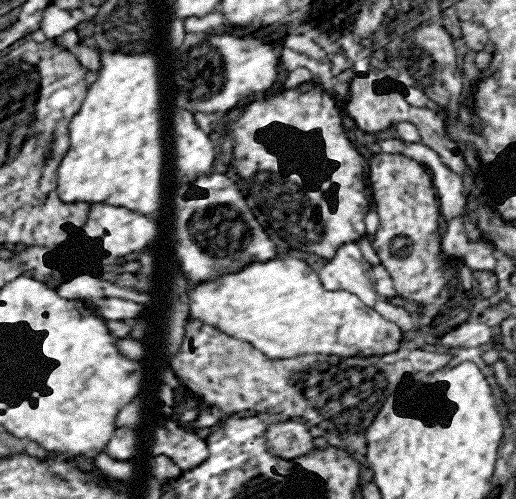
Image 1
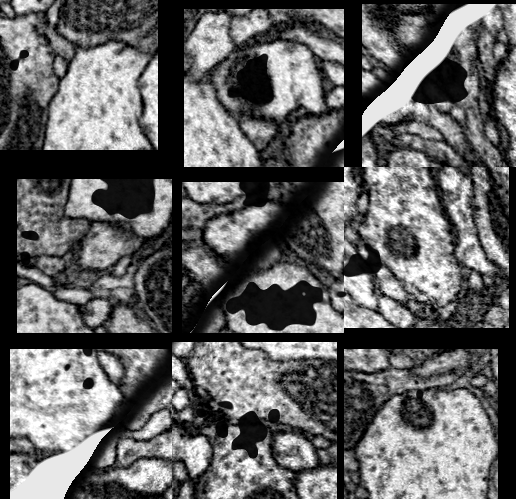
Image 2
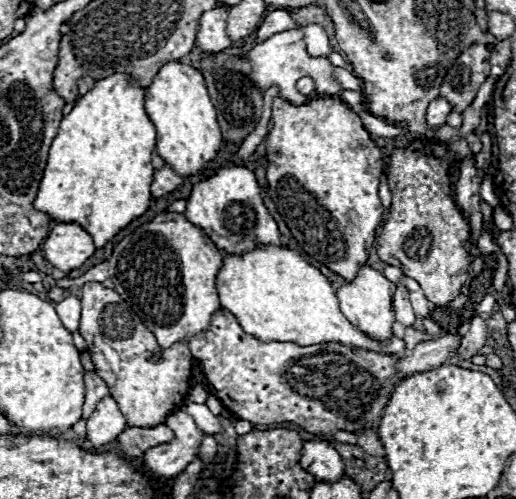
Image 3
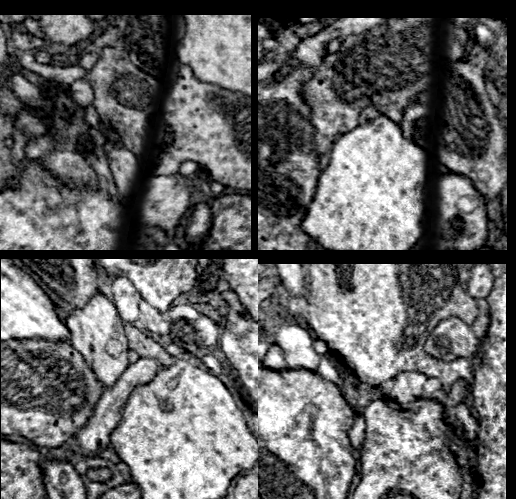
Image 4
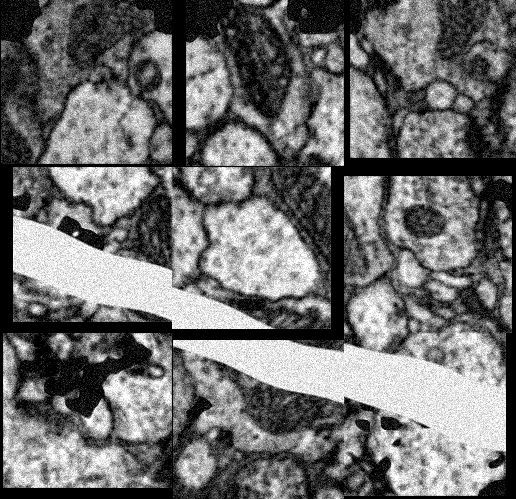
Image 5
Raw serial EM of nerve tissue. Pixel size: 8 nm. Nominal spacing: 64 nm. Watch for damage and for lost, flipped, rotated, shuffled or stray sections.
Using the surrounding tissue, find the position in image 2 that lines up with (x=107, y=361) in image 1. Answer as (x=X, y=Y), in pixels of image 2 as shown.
(x=96, y=372)

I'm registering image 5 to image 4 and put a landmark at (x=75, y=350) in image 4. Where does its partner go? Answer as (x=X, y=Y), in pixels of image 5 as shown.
(x=351, y=324)

